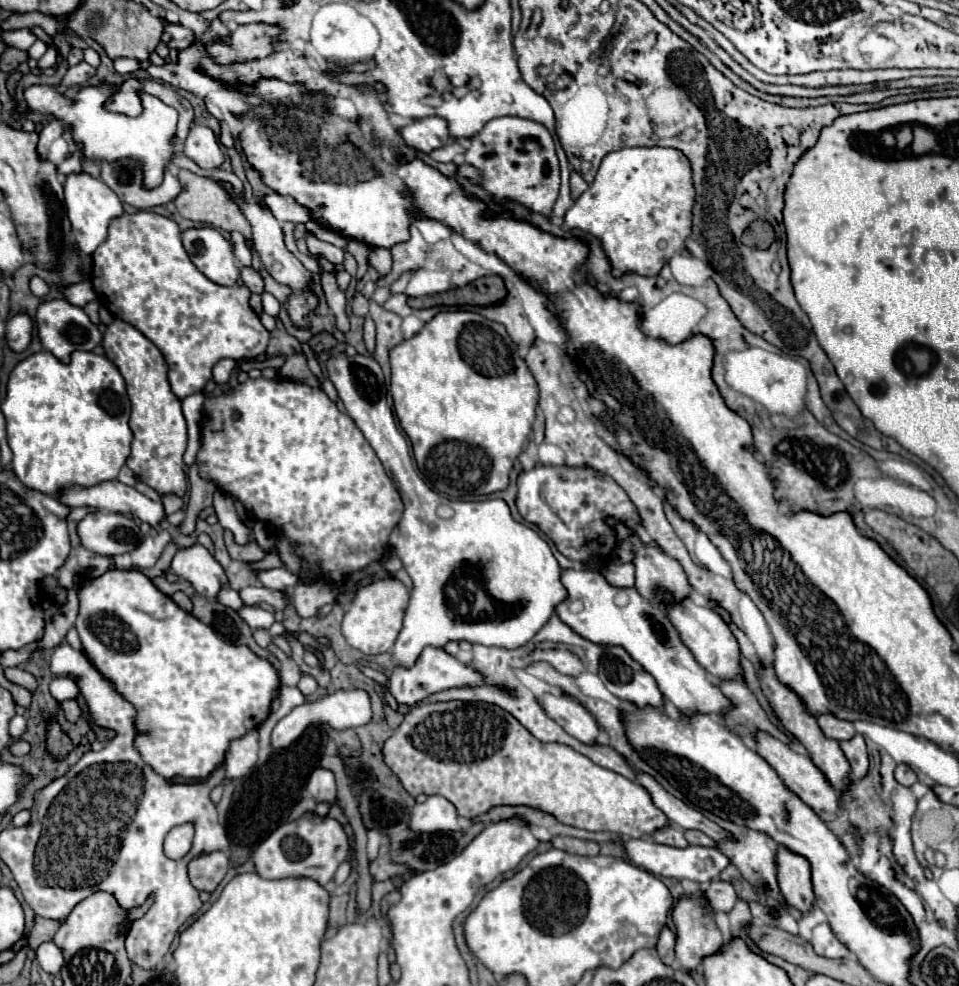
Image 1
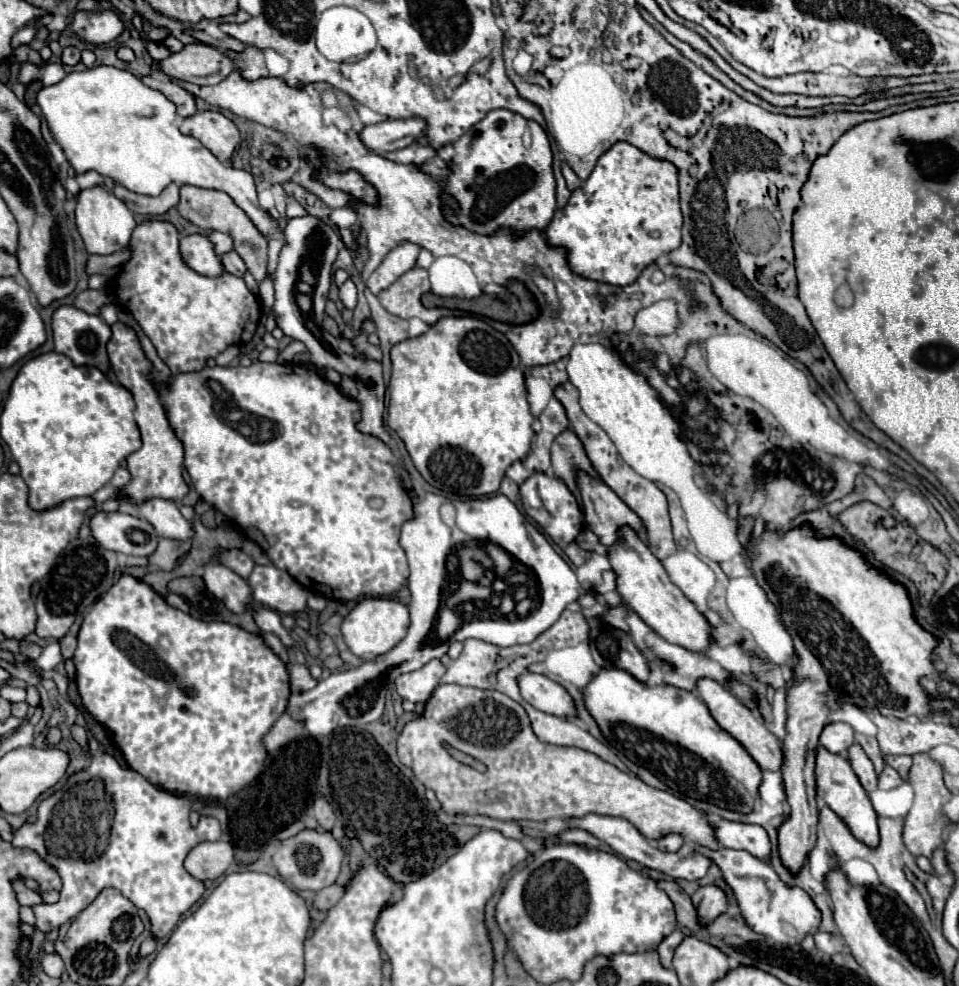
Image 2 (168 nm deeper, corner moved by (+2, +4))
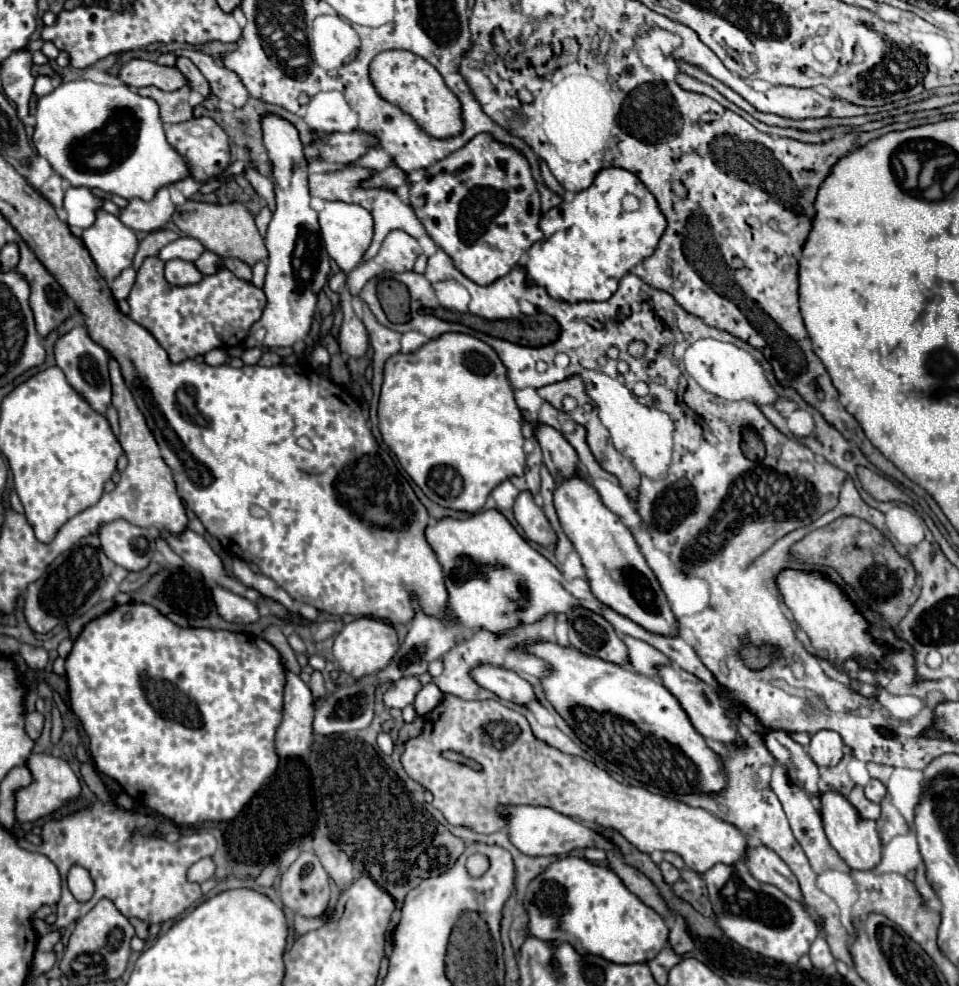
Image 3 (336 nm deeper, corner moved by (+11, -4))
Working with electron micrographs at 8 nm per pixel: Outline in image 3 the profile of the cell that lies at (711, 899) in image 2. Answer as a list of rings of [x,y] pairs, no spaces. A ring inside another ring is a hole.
[[[676,915],[670,927],[670,945],[678,955],[684,955],[688,951],[694,949],[692,945],[692,937],[688,937],[688,925],[684,925],[684,917]]]

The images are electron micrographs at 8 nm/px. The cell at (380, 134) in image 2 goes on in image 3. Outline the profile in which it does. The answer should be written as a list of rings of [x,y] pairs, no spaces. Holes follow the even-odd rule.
[[[352,131],[352,133],[330,133],[324,139],[318,139],[312,143],[320,157],[328,163],[354,163],[360,157],[364,157],[372,147],[376,147],[376,137],[368,137],[364,131]]]

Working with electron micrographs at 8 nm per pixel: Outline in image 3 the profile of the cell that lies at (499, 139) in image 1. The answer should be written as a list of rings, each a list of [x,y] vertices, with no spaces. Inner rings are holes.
[[[478,133],[472,141],[468,141],[468,145],[464,145],[464,149],[450,153],[436,165],[430,165],[424,177],[412,183],[410,205],[434,243],[444,249],[452,257],[454,265],[478,285],[488,285],[506,275],[512,267],[524,263],[532,243],[544,237],[538,227],[540,193],[536,189],[528,159],[520,149],[496,141],[490,133]]]

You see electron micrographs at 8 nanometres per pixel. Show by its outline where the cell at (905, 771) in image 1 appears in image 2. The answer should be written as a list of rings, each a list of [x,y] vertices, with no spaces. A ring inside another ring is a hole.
[[[885,767],[883,773],[879,775],[879,789],[895,789],[903,783],[903,779],[899,777],[899,773],[895,769]]]

